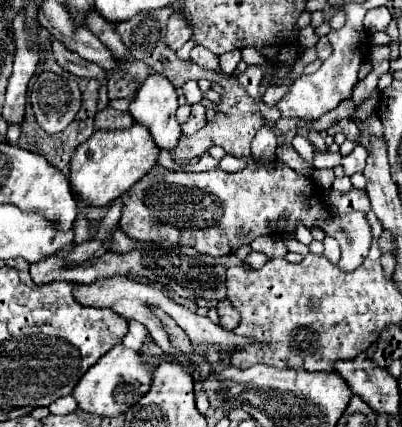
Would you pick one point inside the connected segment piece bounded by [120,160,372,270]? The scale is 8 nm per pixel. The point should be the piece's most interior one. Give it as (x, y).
(216, 212)

